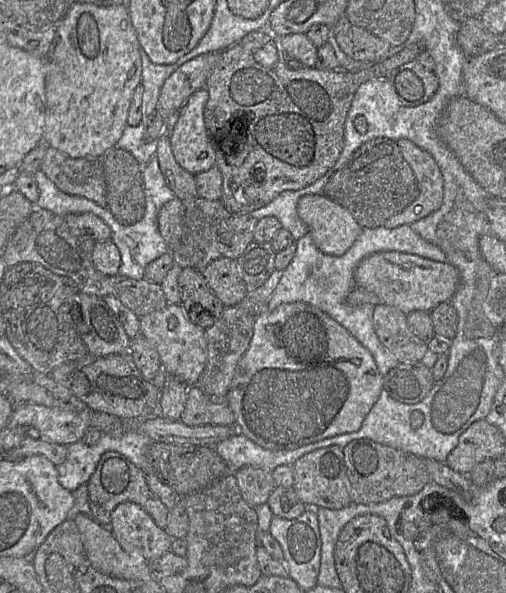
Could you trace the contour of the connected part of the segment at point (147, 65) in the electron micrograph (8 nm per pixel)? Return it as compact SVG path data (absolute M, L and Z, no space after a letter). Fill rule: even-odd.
M142 48L139 53L142 62L141 85L144 87L143 113L144 119L146 119L156 113L160 90L164 82L179 66L176 63L154 64Z

